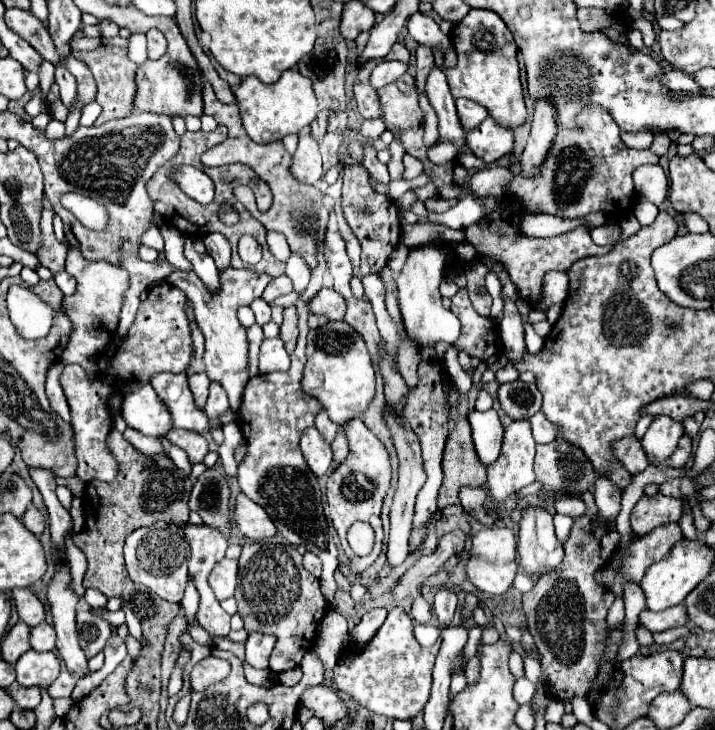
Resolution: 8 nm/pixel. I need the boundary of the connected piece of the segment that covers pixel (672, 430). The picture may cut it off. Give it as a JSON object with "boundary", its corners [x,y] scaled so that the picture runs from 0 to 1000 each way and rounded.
{"boundary":[[[917,570],[917,575],[909,581],[906,592],[895,603],[898,614],[906,625],[906,633],[912,638],[931,633],[940,625],[940,619],[945,616],[945,608],[954,595],[957,595],[957,586],[951,578],[943,578],[934,570]]]}

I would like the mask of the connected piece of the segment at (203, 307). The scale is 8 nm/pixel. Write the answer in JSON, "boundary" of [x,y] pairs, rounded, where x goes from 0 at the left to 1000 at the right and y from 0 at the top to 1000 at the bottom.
{"boundary":[[[316,367],[306,373],[308,395],[305,399],[291,401],[287,389],[271,375],[271,373],[241,373],[232,384],[243,392],[249,392],[260,408],[271,416],[271,430],[277,438],[277,447],[288,463],[288,477],[285,477],[285,499],[288,499],[288,512],[297,523],[310,526],[310,532],[319,540],[322,559],[333,564],[336,551],[338,551],[338,534],[347,523],[347,466],[344,466],[344,449],[336,444],[330,433],[330,422],[338,416],[352,416],[358,408],[366,405],[372,389],[380,384],[369,375],[358,375],[352,370],[330,370],[330,367]]]}

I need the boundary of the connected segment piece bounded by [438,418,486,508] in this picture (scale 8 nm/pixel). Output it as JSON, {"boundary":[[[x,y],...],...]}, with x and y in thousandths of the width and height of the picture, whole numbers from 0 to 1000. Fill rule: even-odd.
{"boundary":[[[652,573],[638,578],[635,592],[624,603],[621,616],[621,660],[613,677],[613,693],[643,693],[641,674],[649,666],[680,663],[680,638],[669,630],[663,619],[663,605],[657,597],[657,578]]]}

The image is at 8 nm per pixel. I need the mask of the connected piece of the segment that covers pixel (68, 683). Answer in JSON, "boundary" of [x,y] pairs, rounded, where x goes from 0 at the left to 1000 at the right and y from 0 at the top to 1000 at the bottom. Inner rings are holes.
{"boundary":[[[87,918],[84,926],[76,932],[76,937],[67,942],[67,951],[73,956],[98,956],[103,937],[106,937],[106,929],[95,918]]]}

